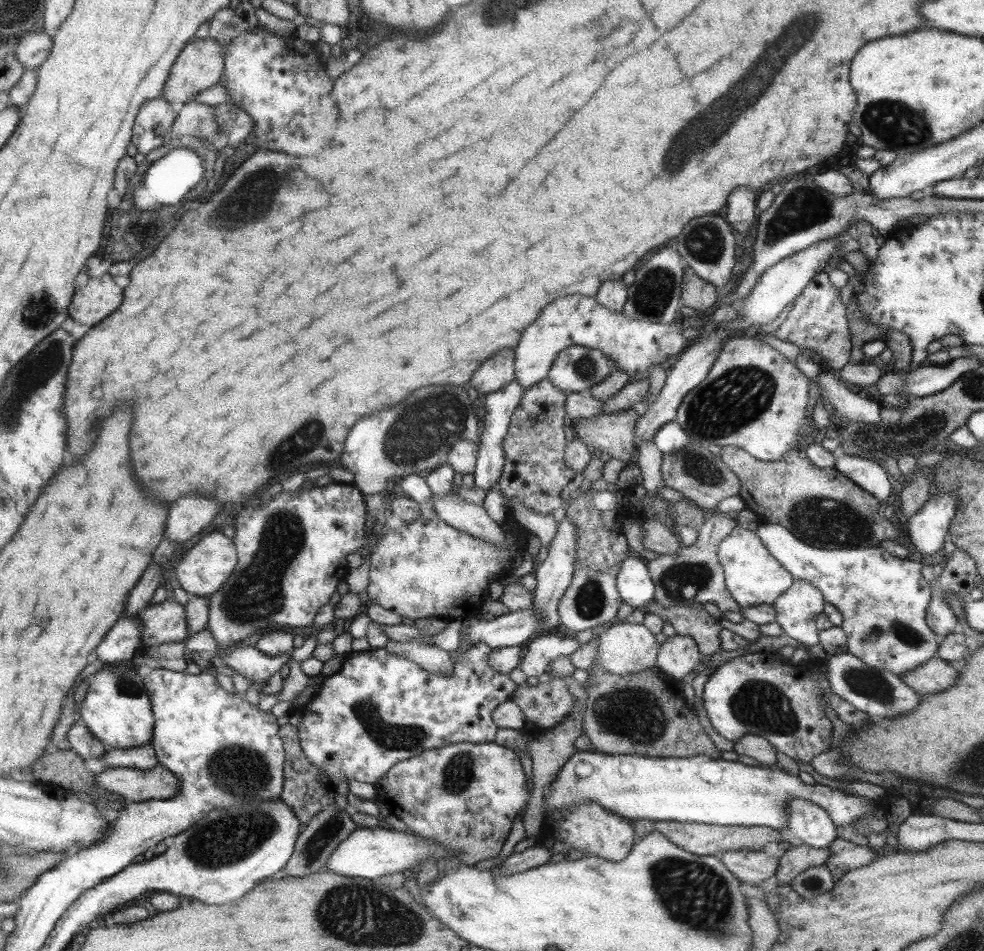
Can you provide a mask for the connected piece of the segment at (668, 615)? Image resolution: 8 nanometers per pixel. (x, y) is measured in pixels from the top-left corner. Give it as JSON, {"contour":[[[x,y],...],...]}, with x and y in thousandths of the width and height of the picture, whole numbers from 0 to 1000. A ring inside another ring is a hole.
{"contour":[[[662,631],[649,641],[670,648],[673,654],[682,656],[689,668],[700,669],[709,678],[710,688],[725,688],[732,685],[731,652],[723,649],[713,636],[702,635],[674,639]]]}

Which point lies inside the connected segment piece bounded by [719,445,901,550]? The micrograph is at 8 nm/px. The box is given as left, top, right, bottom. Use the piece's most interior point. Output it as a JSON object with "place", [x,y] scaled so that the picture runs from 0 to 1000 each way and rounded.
{"place":[835,533]}

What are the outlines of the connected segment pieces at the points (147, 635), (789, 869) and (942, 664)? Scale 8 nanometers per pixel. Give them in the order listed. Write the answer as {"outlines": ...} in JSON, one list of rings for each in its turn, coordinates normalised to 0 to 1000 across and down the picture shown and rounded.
{"outlines":[[[[177,629],[147,638],[139,649],[143,657],[142,682],[166,676],[189,675],[188,642]]],[[[810,885],[807,890],[797,891],[796,899],[791,903],[791,915],[787,920],[790,931],[801,931],[816,915],[836,910],[842,902],[842,893],[824,892]]],[[[952,690],[944,692],[930,705],[924,706],[913,712],[930,726],[930,729],[942,730],[942,732],[962,726],[964,721],[968,721],[974,711],[974,707],[962,695],[956,694]]]]}

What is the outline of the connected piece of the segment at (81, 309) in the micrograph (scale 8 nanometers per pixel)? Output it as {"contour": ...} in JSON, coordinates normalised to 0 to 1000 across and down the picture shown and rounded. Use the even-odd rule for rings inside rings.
{"contour":[[[112,286],[104,291],[92,291],[89,298],[77,306],[71,322],[71,332],[80,341],[88,341],[96,344],[119,326],[126,317],[126,303],[117,297]]]}

